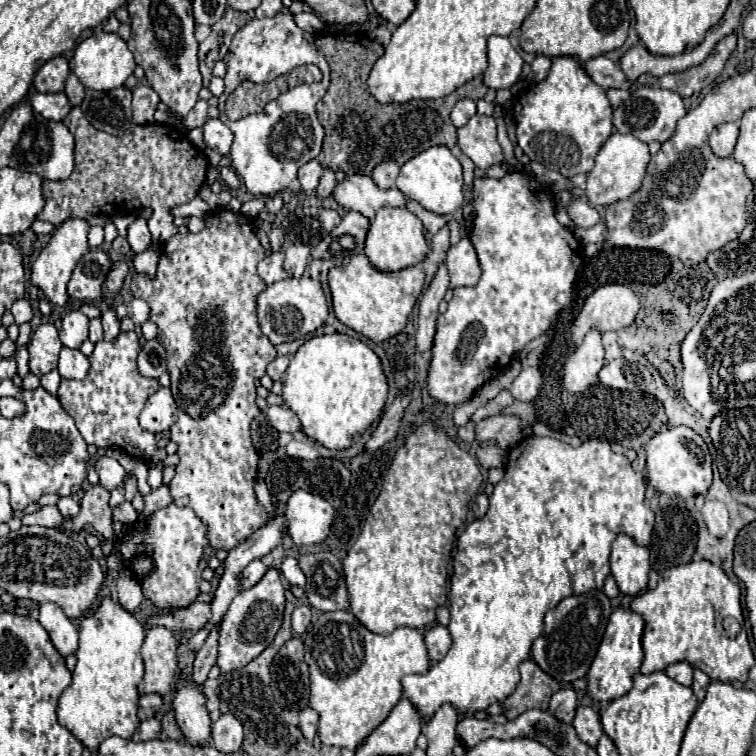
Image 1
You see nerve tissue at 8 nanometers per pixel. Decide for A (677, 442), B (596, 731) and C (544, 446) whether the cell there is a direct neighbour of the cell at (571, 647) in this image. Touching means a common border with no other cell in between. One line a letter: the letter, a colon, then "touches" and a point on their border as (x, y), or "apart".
A: apart
B: apart
C: touches (555, 607)

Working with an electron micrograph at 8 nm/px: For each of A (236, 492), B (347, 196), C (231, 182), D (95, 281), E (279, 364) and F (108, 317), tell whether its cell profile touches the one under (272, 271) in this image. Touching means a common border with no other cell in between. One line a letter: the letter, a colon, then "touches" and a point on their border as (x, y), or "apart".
A: touches (257, 274)
B: apart
C: apart
D: apart
E: apart
F: apart

